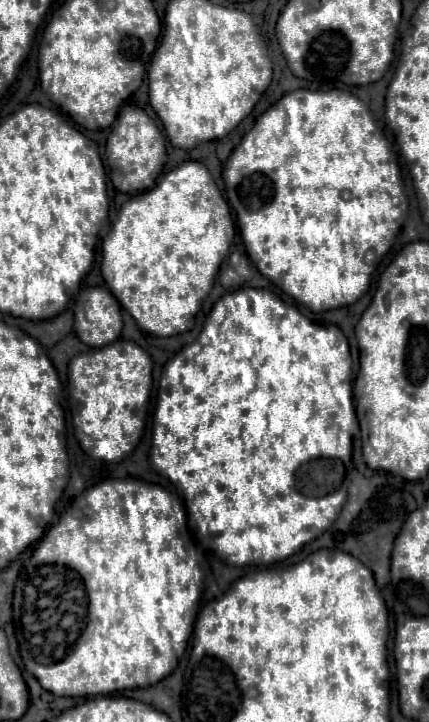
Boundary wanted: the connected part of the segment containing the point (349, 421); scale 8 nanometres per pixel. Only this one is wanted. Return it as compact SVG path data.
M240 288L224 294L206 318L206 324L196 338L196 342L182 348L174 360L170 360L162 372L158 384L158 406L154 414L154 440L152 440L152 462L158 474L170 478L178 488L184 508L188 514L188 524L196 530L200 544L210 546L226 564L274 564L306 542L312 542L322 532L326 532L338 518L346 494L348 480L342 456L352 456L352 436L358 432L358 420L354 414L352 387L352 358L346 336L334 324L320 324L311 321L298 312L296 306L287 304L281 298L264 288Z

